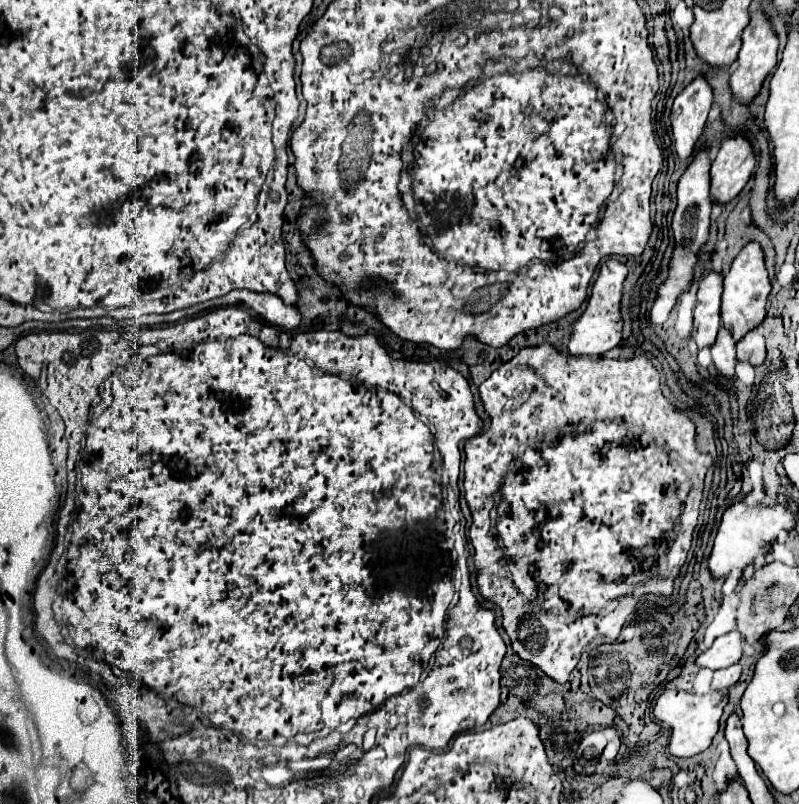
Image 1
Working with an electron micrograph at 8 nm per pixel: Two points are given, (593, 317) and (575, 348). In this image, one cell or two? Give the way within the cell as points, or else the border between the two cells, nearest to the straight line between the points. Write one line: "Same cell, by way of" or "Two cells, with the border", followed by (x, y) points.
Same cell, by way of (588, 333)

